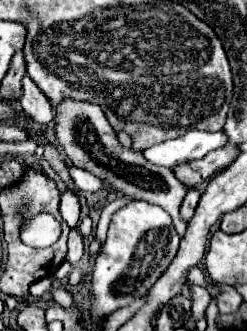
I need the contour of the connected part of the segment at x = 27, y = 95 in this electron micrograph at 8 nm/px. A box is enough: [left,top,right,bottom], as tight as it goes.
[19,76,53,124]

